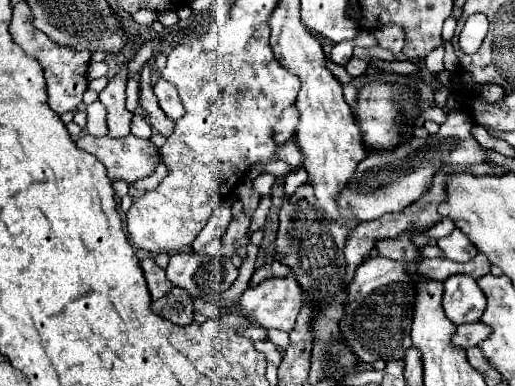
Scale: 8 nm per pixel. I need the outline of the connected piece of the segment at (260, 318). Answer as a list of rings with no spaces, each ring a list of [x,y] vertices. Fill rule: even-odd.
[[[291,277],[265,279],[257,287],[249,287],[239,299],[239,311],[253,315],[253,323],[263,329],[291,331],[303,305],[299,283]]]

